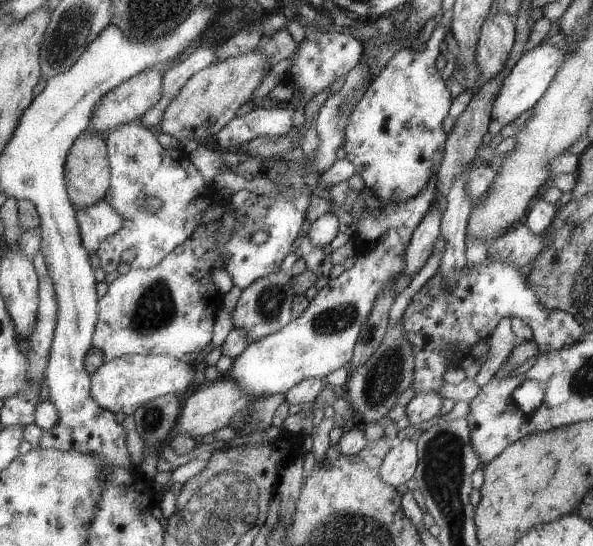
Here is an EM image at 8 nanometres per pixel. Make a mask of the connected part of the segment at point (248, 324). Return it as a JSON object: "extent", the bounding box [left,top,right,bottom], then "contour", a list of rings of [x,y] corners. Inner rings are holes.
{"extent":[232,268,296,343],"contour":[[[278,268],[276,273],[264,279],[257,279],[252,285],[242,290],[236,307],[232,311],[232,323],[236,329],[244,329],[248,343],[254,343],[280,331],[293,322],[293,302],[296,301],[296,289],[293,276]]]}

